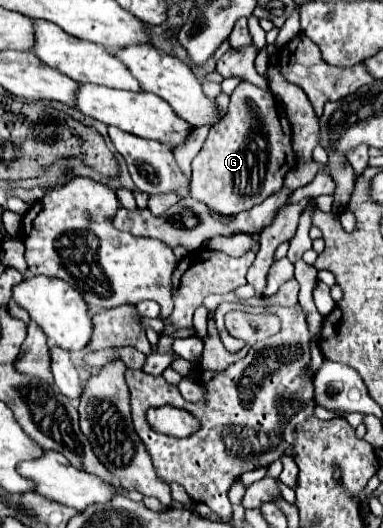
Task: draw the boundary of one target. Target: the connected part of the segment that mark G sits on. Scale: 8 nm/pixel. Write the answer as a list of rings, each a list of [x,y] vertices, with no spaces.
[[[248,81],[240,83],[230,95],[228,117],[224,117],[220,125],[210,129],[204,147],[192,161],[192,197],[204,201],[214,211],[222,211],[226,215],[236,215],[240,211],[252,209],[254,205],[260,205],[272,193],[282,189],[286,171],[290,171],[296,165],[290,135],[290,123],[278,99],[270,91],[264,91]]]

